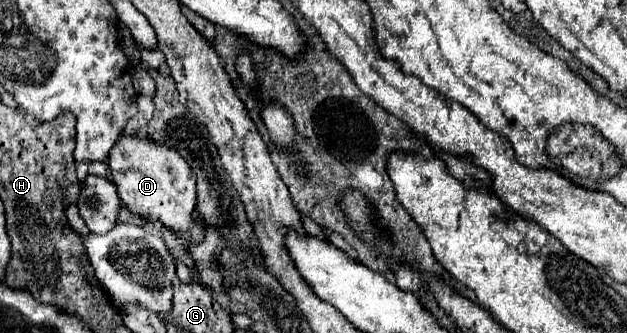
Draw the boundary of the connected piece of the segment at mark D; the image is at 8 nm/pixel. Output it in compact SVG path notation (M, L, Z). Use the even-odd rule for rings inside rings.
M122 135L120 141L114 143L108 155L108 169L112 169L112 181L118 187L118 195L126 209L130 209L134 215L138 215L144 221L160 221L164 227L172 229L182 241L188 243L202 243L206 227L200 223L198 217L194 217L196 211L196 175L192 167L184 161L182 155L178 155L176 149L166 147L164 143L152 141L148 137L138 135Z

